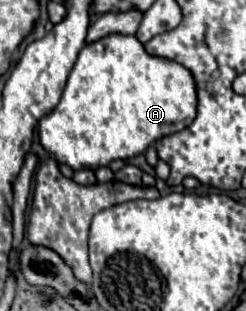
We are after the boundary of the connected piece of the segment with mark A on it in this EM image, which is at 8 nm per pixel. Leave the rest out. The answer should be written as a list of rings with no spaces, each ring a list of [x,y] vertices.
[[[108,34],[82,48],[58,106],[38,120],[38,136],[44,150],[60,164],[68,164],[72,170],[96,170],[100,166],[108,166],[112,160],[126,160],[146,152],[146,148],[158,138],[188,128],[194,116],[196,84],[184,66],[150,56],[136,36]]]

